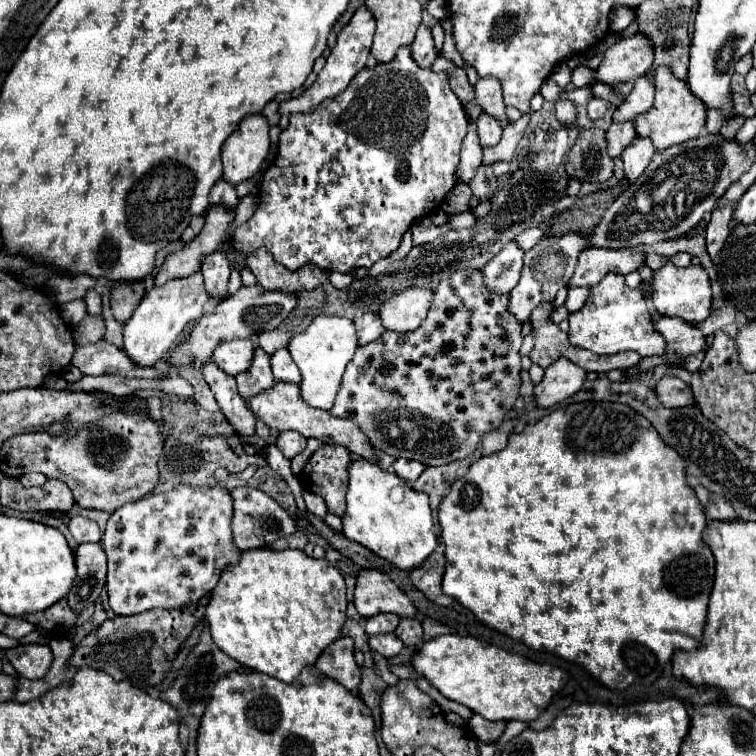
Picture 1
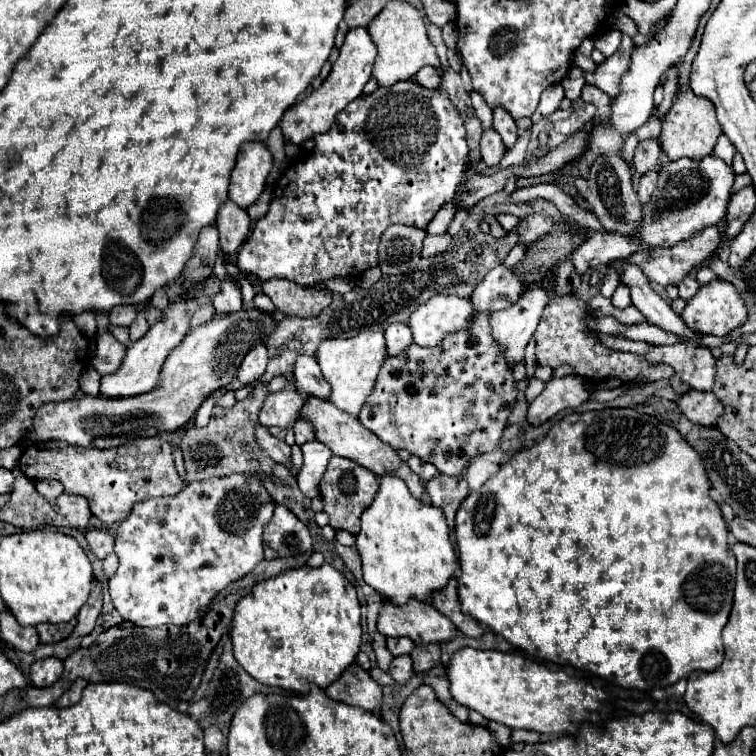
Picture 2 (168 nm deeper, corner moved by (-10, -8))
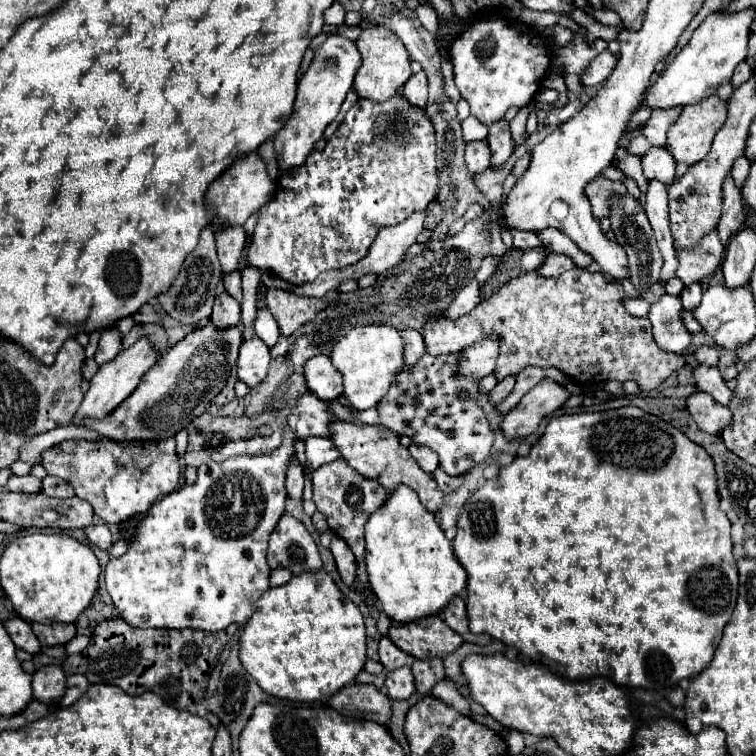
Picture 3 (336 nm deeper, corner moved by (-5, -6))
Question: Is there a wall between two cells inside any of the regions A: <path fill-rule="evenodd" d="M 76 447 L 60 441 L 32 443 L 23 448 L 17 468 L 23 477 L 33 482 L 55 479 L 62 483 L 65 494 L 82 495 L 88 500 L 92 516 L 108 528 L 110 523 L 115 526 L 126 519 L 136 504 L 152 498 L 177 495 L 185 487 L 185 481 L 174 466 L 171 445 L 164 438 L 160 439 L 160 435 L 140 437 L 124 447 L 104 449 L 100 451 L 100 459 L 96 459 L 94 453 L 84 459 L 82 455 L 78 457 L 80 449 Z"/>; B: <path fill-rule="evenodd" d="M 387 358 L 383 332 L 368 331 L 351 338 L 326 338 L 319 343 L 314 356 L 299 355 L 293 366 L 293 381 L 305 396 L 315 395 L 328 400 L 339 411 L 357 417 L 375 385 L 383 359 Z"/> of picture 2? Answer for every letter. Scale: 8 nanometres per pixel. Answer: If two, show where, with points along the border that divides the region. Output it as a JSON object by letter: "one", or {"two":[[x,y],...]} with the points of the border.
{"A":"one","B":{"two":[[314,356],[320,372],[330,388],[327,399]]}}

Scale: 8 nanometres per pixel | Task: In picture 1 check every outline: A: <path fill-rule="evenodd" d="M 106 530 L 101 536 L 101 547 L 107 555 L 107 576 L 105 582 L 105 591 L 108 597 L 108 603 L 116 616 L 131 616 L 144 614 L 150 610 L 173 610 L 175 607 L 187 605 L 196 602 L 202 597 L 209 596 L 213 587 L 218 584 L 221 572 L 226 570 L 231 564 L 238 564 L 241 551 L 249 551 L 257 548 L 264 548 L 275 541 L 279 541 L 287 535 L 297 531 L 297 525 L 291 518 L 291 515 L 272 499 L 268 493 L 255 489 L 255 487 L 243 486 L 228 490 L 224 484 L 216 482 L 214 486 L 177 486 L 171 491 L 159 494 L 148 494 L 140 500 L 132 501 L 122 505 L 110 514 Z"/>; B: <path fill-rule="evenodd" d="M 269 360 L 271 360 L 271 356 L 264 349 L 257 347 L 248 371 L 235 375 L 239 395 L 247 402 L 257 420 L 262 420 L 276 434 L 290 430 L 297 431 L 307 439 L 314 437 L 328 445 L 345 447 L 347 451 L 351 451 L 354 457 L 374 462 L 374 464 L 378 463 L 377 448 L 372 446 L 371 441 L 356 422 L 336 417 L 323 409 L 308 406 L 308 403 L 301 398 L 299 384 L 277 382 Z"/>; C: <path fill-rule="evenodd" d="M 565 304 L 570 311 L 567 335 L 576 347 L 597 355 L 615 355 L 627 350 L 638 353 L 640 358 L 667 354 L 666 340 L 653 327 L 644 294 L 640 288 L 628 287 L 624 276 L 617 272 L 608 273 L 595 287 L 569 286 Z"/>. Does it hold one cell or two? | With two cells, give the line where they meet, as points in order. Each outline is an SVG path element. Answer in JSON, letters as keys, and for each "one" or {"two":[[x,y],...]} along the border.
{"A":{"two":[[231,490],[232,541],[241,550]]},"B":{"two":[[276,381],[266,390],[261,391],[246,401]]},"C":{"two":[[591,288],[587,301],[570,313]]}}

